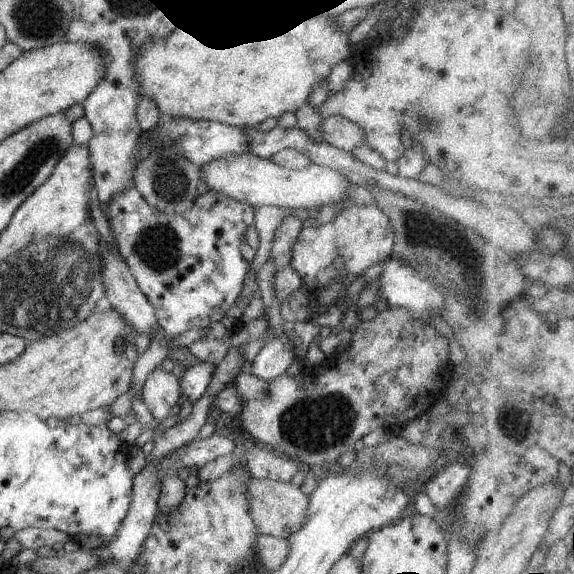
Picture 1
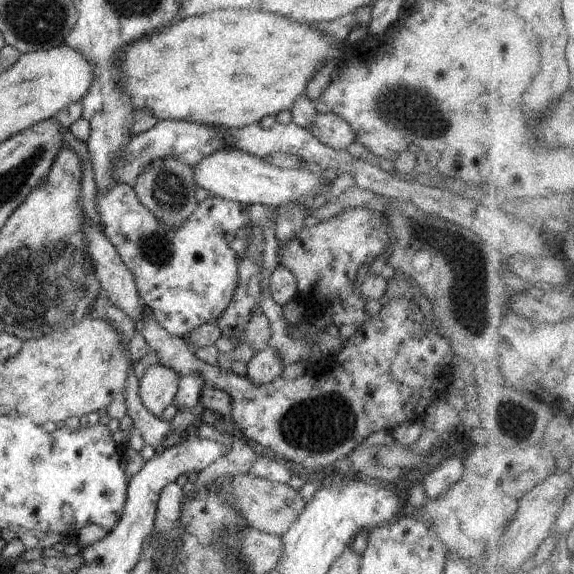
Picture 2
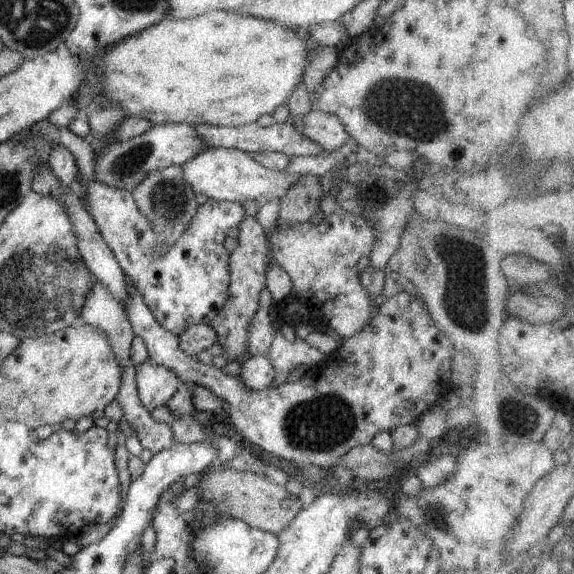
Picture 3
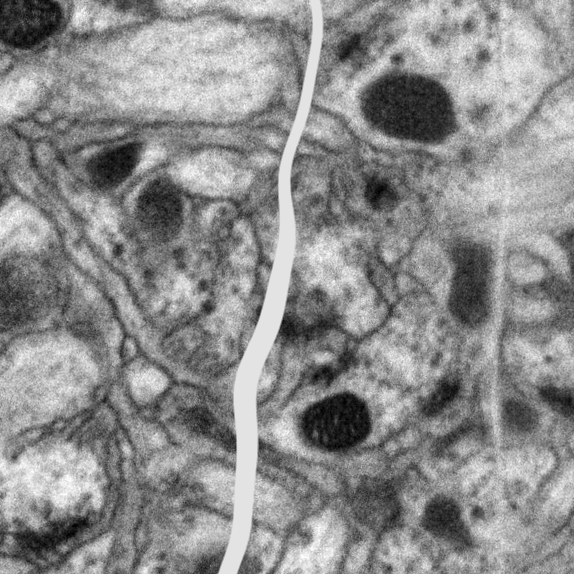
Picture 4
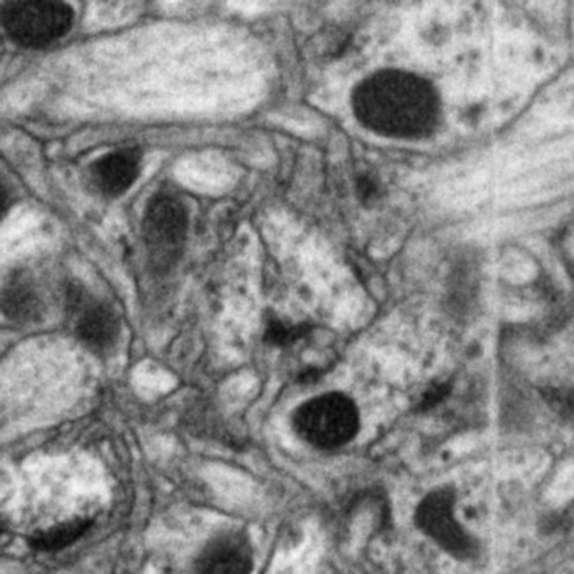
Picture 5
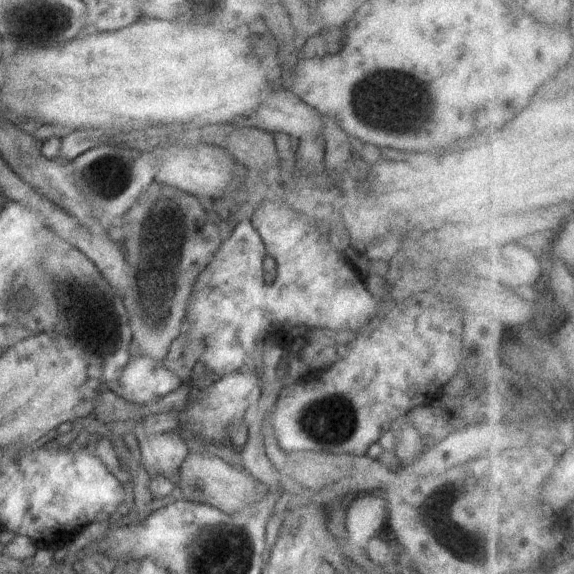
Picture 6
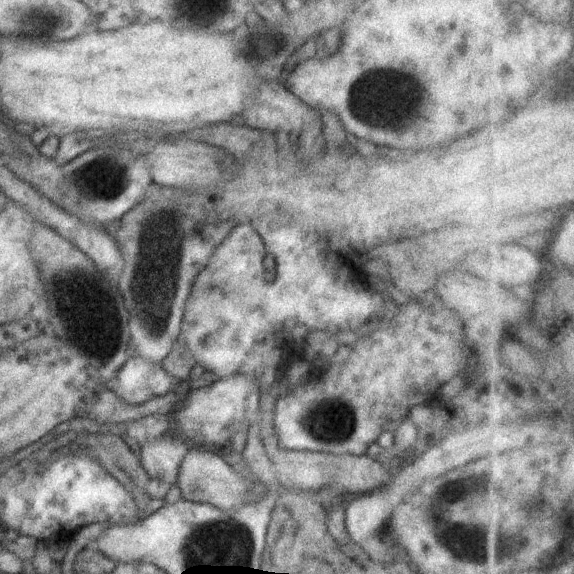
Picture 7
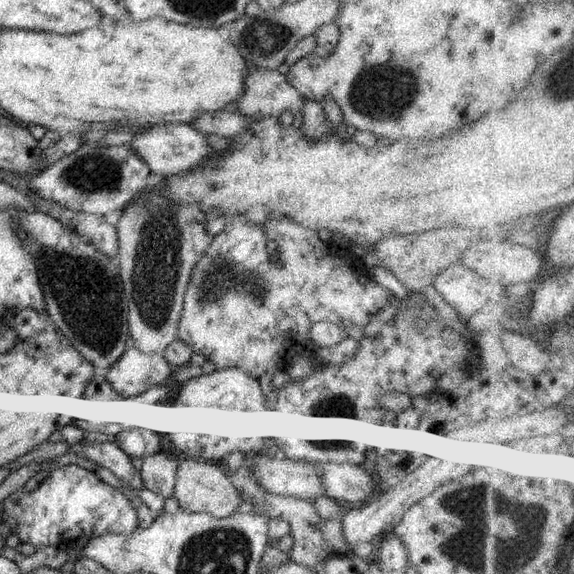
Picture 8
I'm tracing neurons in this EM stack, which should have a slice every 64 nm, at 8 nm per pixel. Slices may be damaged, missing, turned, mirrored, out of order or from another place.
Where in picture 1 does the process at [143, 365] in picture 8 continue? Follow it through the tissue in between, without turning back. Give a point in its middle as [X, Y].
[161, 392]

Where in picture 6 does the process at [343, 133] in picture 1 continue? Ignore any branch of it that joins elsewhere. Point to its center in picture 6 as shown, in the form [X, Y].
[282, 112]

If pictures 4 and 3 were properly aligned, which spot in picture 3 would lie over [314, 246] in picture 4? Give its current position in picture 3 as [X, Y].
[305, 245]

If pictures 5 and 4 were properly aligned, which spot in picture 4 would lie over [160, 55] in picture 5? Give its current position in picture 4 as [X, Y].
[154, 54]

